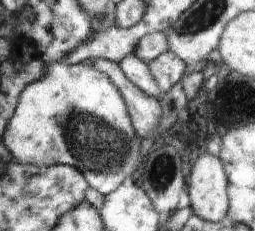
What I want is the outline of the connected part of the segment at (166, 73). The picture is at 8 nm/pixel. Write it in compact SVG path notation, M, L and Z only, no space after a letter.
M164 52L160 54L153 62L148 64L151 74L155 77L155 82L159 90L166 94L181 80L185 74L186 63L173 52Z

